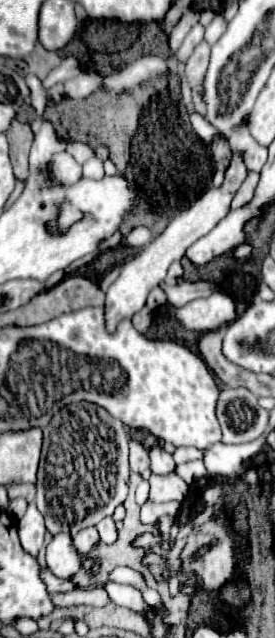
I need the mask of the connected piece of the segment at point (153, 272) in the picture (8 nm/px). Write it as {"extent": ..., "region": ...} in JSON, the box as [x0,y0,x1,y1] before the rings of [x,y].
{"extent":[105,152,249,332],"region":[[[233,152],[231,160],[229,160],[229,166],[225,170],[225,178],[223,178],[223,184],[221,186],[211,186],[207,188],[195,202],[191,202],[189,206],[183,206],[179,208],[173,218],[169,220],[165,232],[155,238],[139,256],[131,258],[129,262],[125,262],[121,266],[121,274],[119,278],[109,286],[107,290],[107,300],[105,300],[105,318],[107,318],[107,326],[109,326],[109,332],[115,330],[117,322],[121,318],[131,318],[133,314],[137,314],[143,306],[145,306],[145,300],[149,296],[149,292],[159,286],[165,276],[167,276],[167,270],[169,266],[175,262],[175,260],[181,260],[187,252],[187,248],[191,244],[195,244],[201,236],[205,236],[207,232],[211,232],[231,210],[231,200],[235,198],[237,190],[241,188],[241,184],[245,182],[249,170],[245,166],[245,160],[243,160],[243,154],[241,152]]]}

